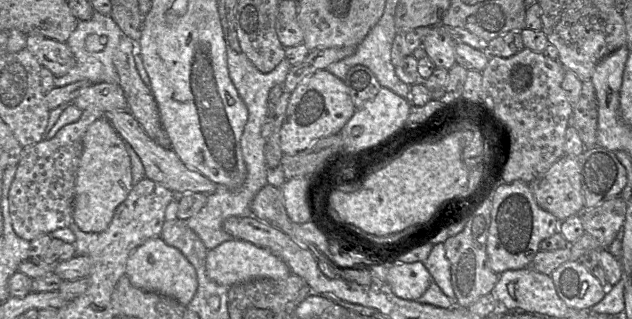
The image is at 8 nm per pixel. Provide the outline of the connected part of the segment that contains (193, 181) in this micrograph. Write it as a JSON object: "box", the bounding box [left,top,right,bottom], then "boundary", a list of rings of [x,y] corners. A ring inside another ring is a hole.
{"box":[104,110,218,195],"boundary":[[[129,110],[105,112],[104,118],[112,124],[124,142],[128,142],[137,153],[144,166],[146,178],[161,184],[176,195],[189,192],[211,194],[217,189],[218,185],[215,182],[186,166],[171,147],[163,147],[151,139]]]}

